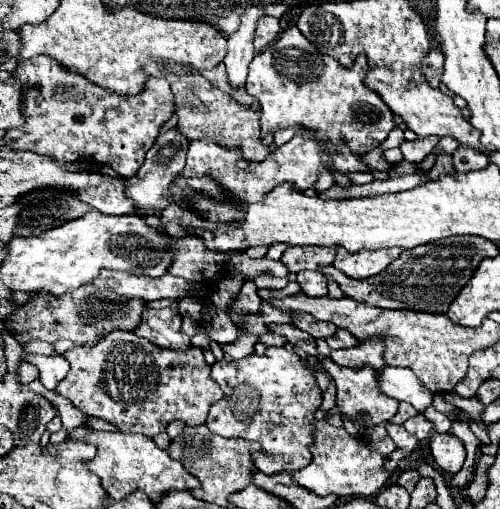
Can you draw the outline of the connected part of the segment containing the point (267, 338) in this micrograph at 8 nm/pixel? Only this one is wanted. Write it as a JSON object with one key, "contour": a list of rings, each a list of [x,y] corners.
{"contour":[[[265,333],[259,337],[257,345],[255,345],[255,353],[263,353],[269,345],[277,345],[277,347],[283,347],[287,341],[281,337],[281,335],[275,335],[275,333]]]}

